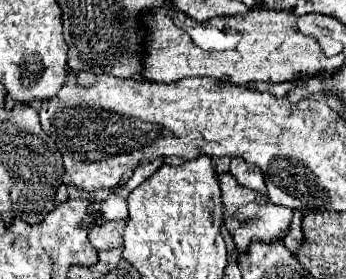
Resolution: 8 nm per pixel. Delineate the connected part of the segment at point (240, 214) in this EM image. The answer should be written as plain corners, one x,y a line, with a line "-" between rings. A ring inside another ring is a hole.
221,174
219,184
221,184
221,198
223,198
223,222
233,236
237,250
245,252
249,248
249,242
275,242
285,236
293,216
291,208
271,204
267,196
239,186
229,174

